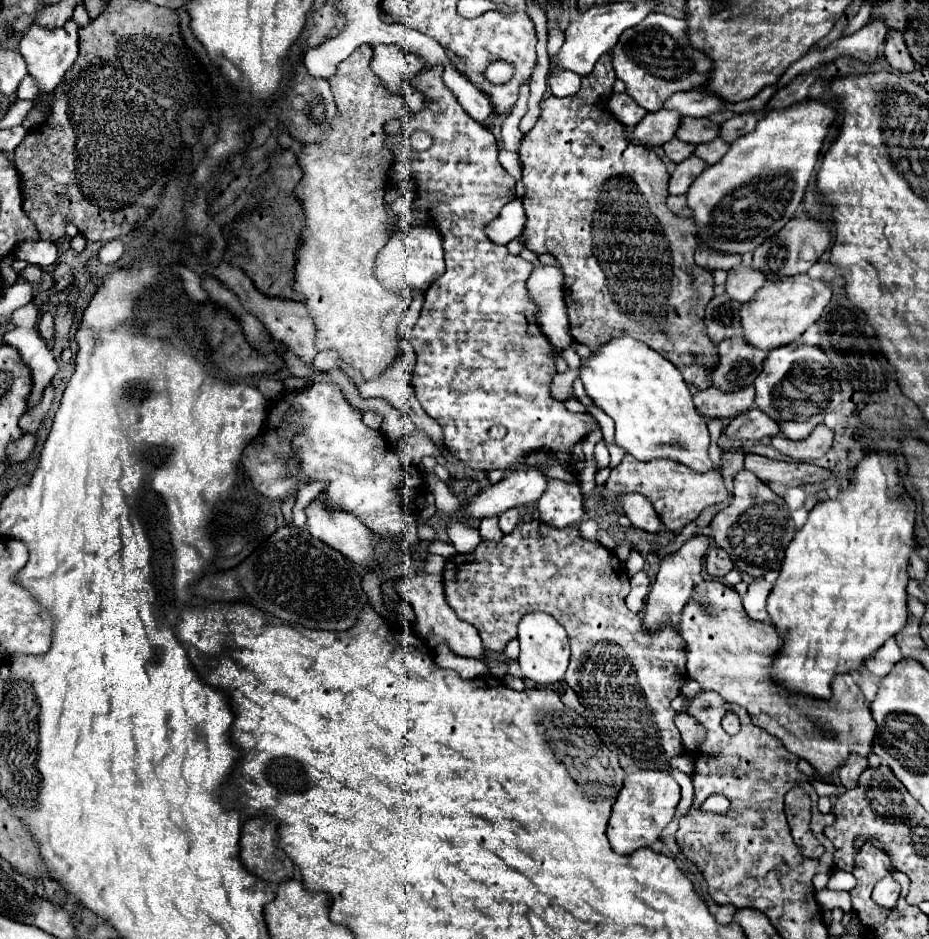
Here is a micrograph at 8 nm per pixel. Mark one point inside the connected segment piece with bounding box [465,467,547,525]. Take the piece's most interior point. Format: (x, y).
(520, 487)

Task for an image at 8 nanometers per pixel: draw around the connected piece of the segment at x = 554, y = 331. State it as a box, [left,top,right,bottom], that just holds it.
[527,267,573,349]

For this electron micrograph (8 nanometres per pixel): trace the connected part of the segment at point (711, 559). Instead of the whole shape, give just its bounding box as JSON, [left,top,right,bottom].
[705,547,733,579]

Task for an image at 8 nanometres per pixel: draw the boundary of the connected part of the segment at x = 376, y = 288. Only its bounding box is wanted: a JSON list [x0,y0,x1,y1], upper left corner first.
[295,45,409,381]

